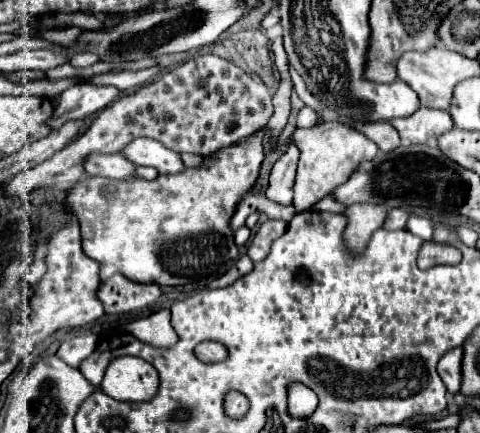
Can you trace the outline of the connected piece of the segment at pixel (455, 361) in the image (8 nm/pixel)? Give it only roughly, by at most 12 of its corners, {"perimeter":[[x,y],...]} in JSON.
{"perimeter":[[463,347],[449,349],[437,371],[451,395],[461,387]]}

